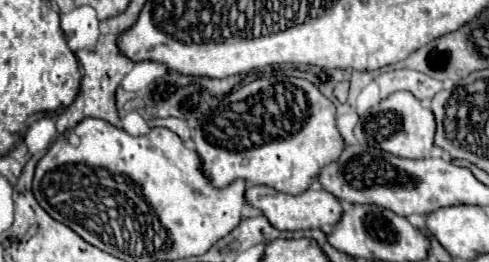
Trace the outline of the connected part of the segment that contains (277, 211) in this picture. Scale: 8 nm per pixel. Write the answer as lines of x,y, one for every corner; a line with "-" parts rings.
252,185
246,189
244,197
246,197
248,205
260,209
262,215
272,223
272,227
276,227
280,231
328,227
328,225
334,225
342,215
340,201
334,195
330,195
328,191
316,189
316,187
310,187
308,191
302,191
300,195
288,195
288,193
276,191
268,185

